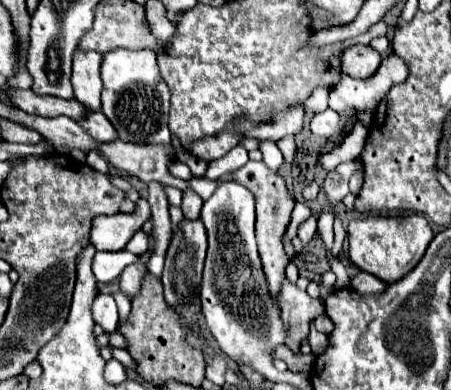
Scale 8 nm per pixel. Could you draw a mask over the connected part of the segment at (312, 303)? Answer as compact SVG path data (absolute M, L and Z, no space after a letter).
M285 280L285 286L281 286L281 294L277 296L281 306L281 316L285 318L285 330L287 330L287 346L291 350L299 352L299 344L306 340L310 332L311 320L315 316L325 314L323 302L309 298L307 292L299 290L295 284Z

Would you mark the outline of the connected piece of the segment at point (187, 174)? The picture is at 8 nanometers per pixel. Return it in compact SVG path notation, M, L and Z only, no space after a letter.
M173 162L173 164L169 164L169 172L171 172L173 176L181 178L181 180L191 180L191 178L193 178L191 170L189 170L185 164L181 164L181 162Z

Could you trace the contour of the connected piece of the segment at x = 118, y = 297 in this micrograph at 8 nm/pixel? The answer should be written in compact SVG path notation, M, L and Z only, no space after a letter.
M115 292L113 298L115 298L117 306L119 306L119 316L121 318L127 318L127 314L131 310L131 298L127 294L123 294L123 292Z

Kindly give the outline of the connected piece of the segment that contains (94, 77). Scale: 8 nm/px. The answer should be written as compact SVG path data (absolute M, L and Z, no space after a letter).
M75 50L73 54L73 90L75 98L85 104L91 112L101 110L101 54Z

